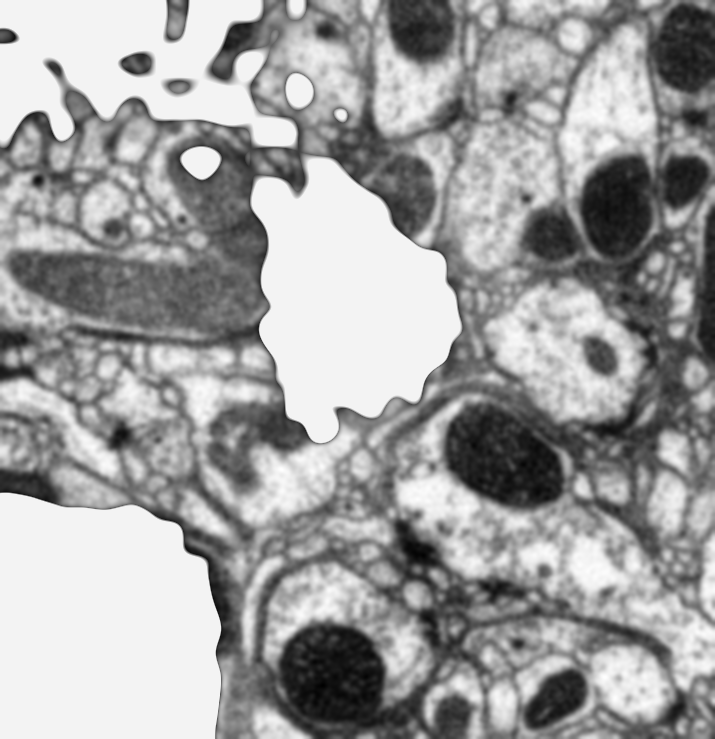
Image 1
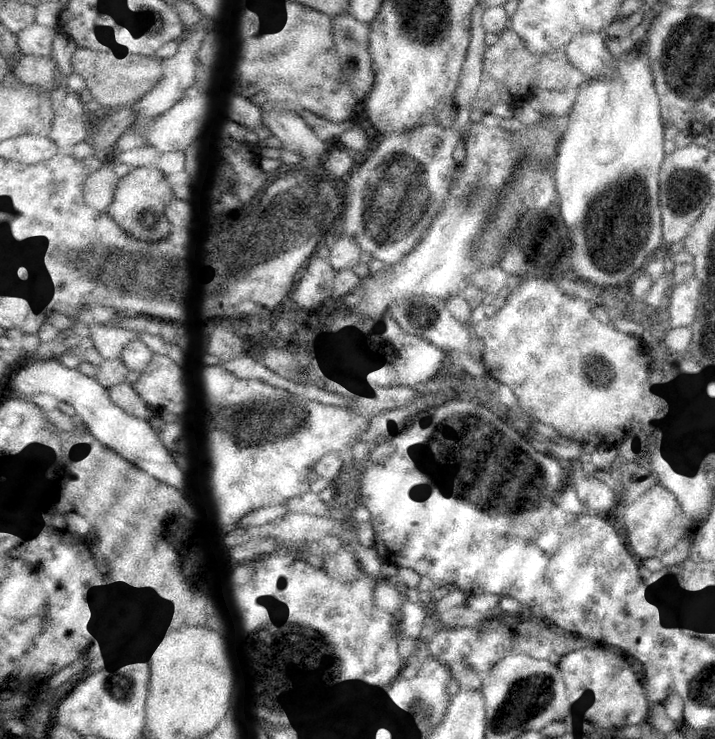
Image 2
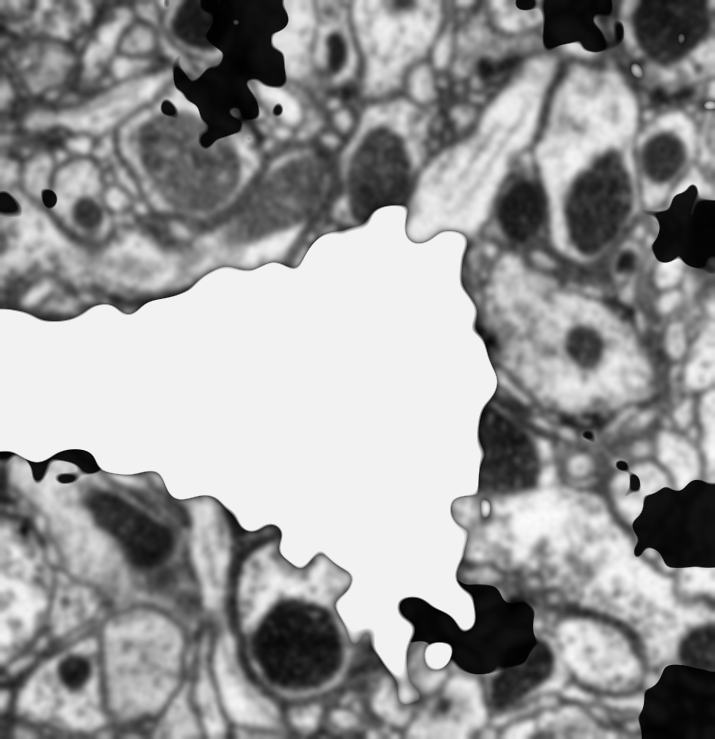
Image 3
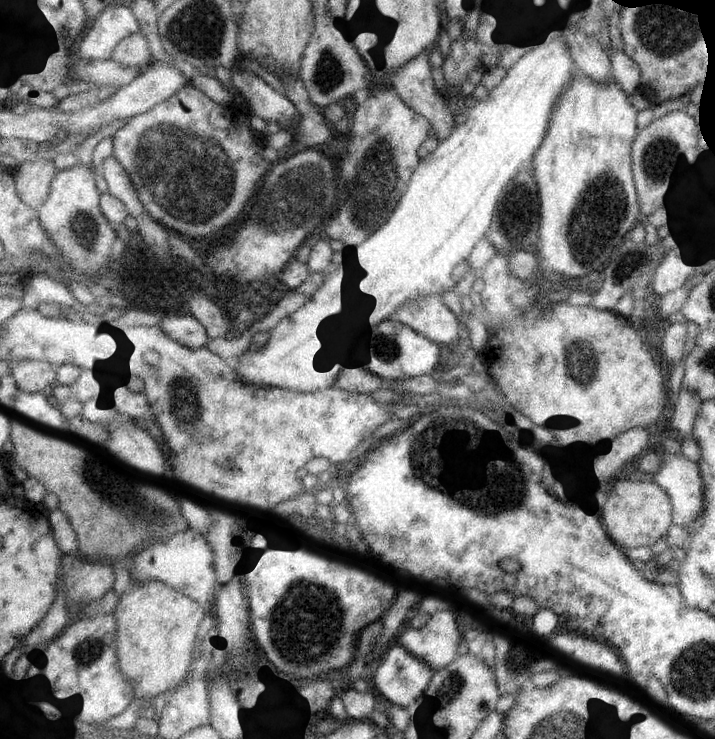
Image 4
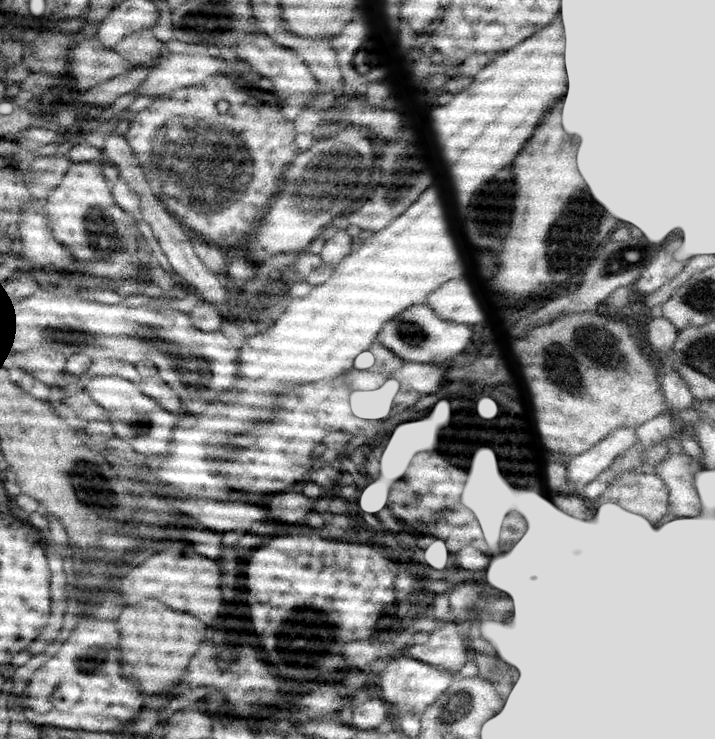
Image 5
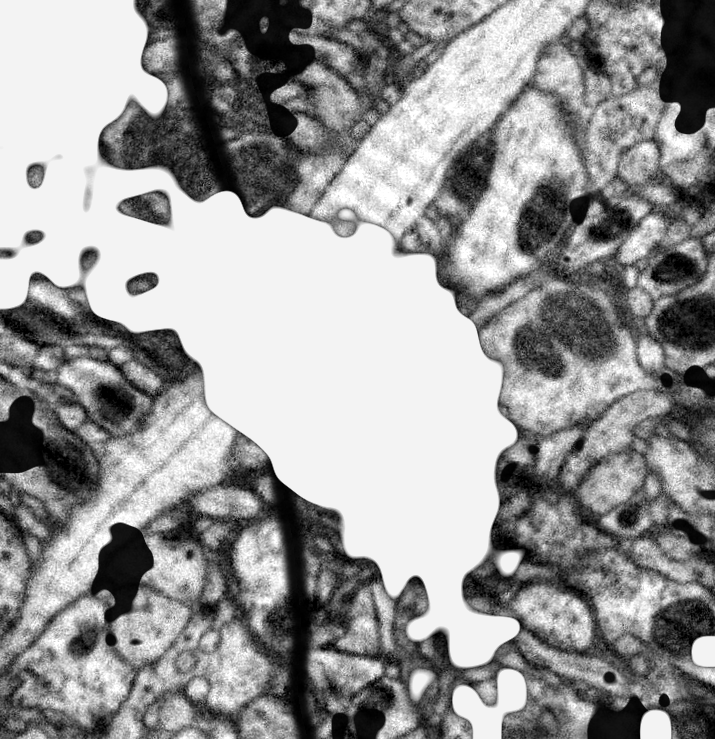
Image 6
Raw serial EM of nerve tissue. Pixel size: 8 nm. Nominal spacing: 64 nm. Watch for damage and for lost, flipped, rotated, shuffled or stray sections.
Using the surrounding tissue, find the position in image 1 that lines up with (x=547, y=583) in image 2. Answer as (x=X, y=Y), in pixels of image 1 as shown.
(x=571, y=576)

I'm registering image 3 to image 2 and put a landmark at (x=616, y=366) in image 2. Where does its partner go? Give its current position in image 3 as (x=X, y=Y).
(x=598, y=337)

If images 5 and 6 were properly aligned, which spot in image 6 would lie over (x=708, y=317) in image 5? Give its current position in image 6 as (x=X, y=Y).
(x=681, y=290)

